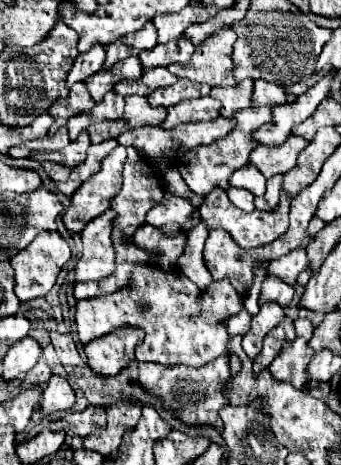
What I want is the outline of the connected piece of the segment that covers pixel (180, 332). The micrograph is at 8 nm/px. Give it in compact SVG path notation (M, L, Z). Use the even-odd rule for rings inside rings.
M133 264L131 278L125 288L107 296L77 302L75 324L79 340L83 344L125 324L141 326L145 330L145 338L135 352L137 360L159 362L165 366L201 366L217 358L219 354L225 354L225 344L229 342L225 322L241 308L243 298L231 286L229 278L215 280L205 290L201 290L185 274L161 272L149 264ZM139 302L145 302L147 308L141 310Z

